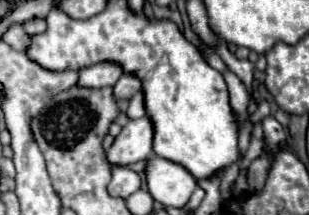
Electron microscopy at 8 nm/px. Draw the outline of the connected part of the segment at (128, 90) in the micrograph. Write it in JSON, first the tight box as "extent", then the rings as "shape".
{"extent":[113,75,141,101],"shape":[[[121,75],[119,81],[113,85],[113,95],[117,101],[129,101],[139,89],[141,89],[141,83],[137,77]]]}

